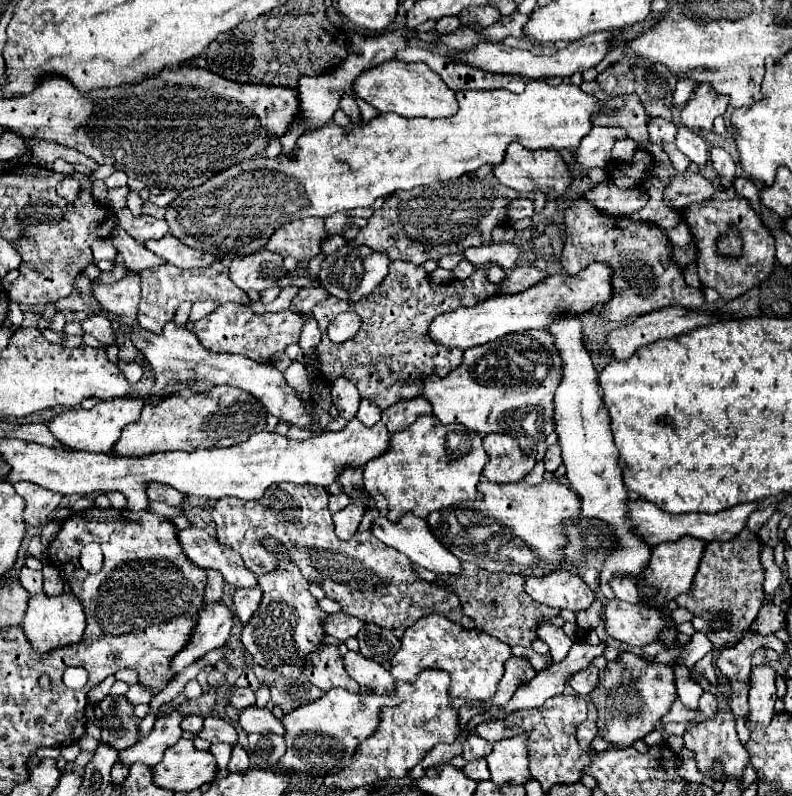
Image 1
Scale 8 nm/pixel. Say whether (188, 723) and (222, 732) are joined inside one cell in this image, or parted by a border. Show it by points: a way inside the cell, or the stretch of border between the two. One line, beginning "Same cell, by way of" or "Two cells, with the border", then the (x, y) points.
Two cells, with the border (198, 736), (201, 733), (201, 730), (203, 730), (204, 718)

